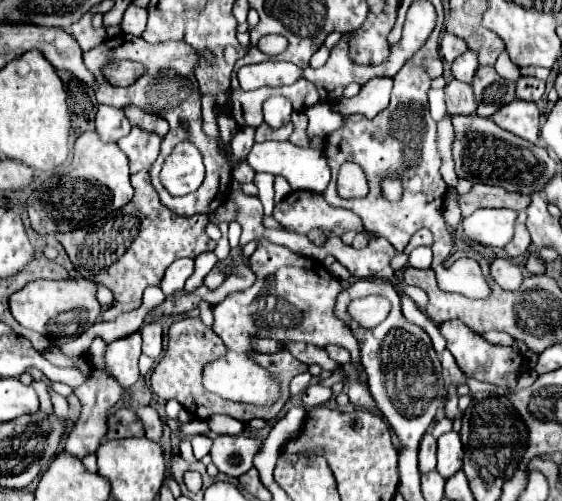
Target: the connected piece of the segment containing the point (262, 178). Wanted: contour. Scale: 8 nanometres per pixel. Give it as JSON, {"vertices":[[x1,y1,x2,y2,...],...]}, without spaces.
{"vertices":[[256,173,254,185,258,187,258,197,264,203,264,213,270,217,274,211,274,175]]}

